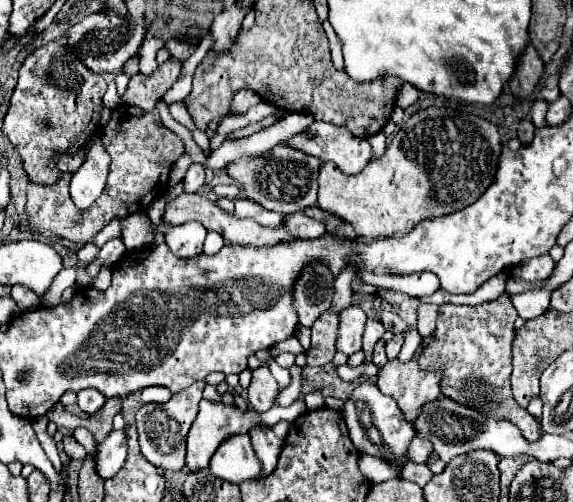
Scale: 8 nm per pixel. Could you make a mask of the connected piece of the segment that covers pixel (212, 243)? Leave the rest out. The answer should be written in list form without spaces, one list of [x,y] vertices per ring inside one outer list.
[[[209,231],[207,233],[207,239],[205,239],[205,249],[203,249],[203,253],[205,255],[215,255],[215,253],[219,253],[219,249],[223,247],[225,243],[223,243],[223,237],[219,235],[219,233],[215,233],[215,231]]]

